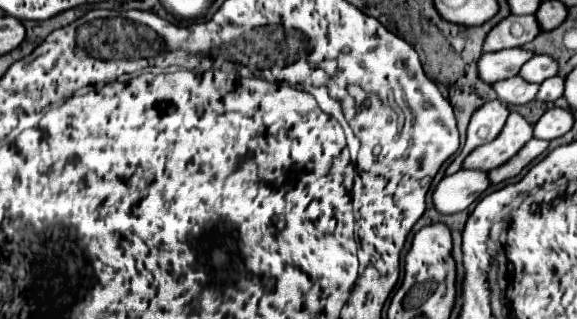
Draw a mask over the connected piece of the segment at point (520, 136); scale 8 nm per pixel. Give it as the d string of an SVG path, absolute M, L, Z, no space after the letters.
M510 113L502 133L494 141L474 149L474 153L466 157L464 167L492 171L510 161L510 157L514 157L522 149L522 145L526 145L532 137L534 137L532 123L528 123L520 113Z

